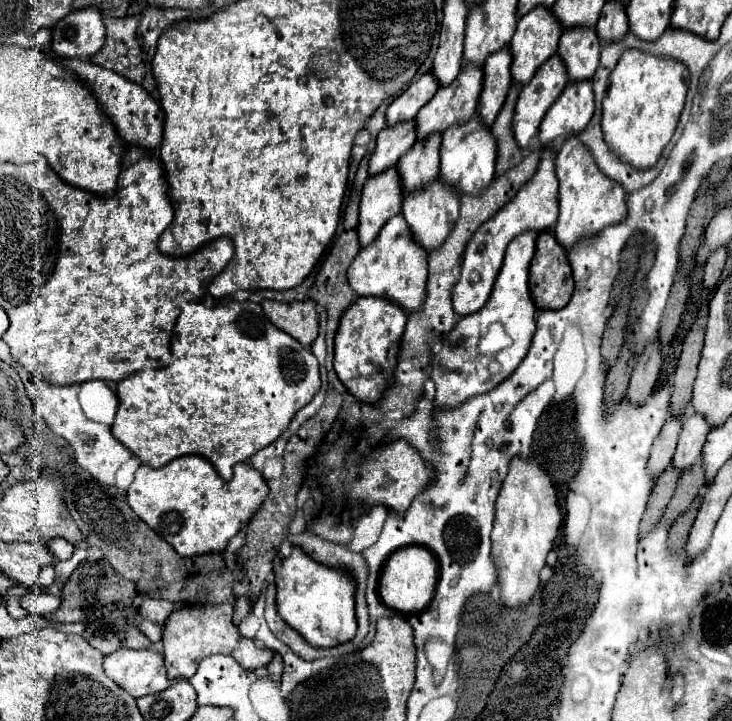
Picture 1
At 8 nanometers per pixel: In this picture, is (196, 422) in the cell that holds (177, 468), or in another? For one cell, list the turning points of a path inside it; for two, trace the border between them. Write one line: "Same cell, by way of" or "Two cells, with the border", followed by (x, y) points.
Two cells, with the border (142, 465), (160, 468), (176, 457), (196, 454), (208, 459), (222, 479), (230, 480), (233, 475), (234, 465), (248, 461)

